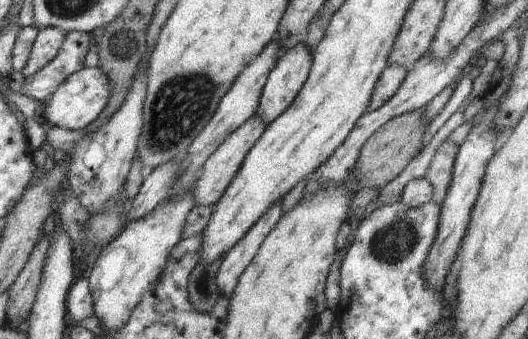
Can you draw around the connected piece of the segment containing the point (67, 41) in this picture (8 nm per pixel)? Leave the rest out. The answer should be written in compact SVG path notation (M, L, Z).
M68 31L58 55L37 74L24 80L24 94L41 102L47 100L57 87L73 73L83 70L83 62L92 44L92 35L83 31Z

